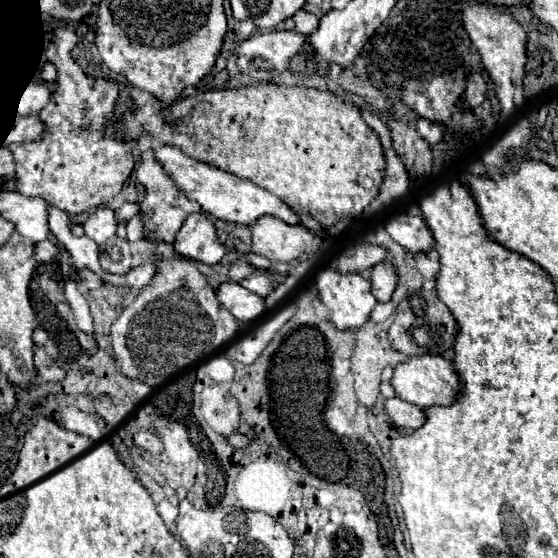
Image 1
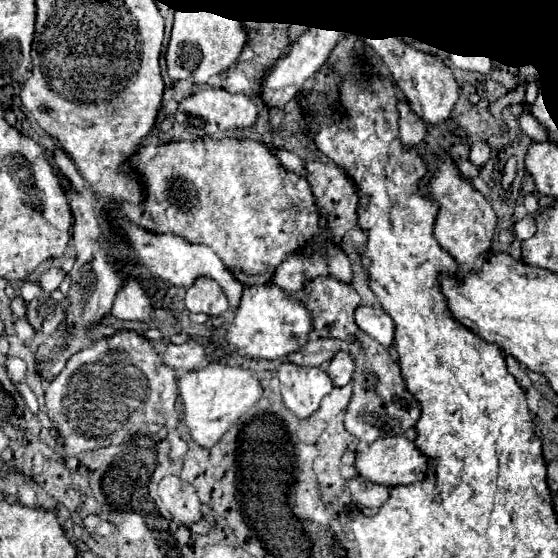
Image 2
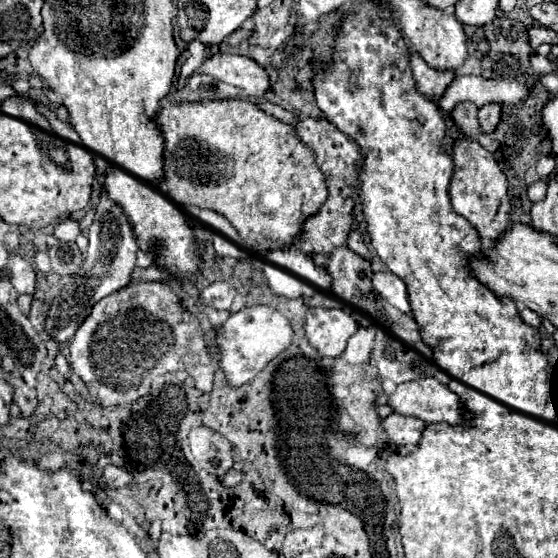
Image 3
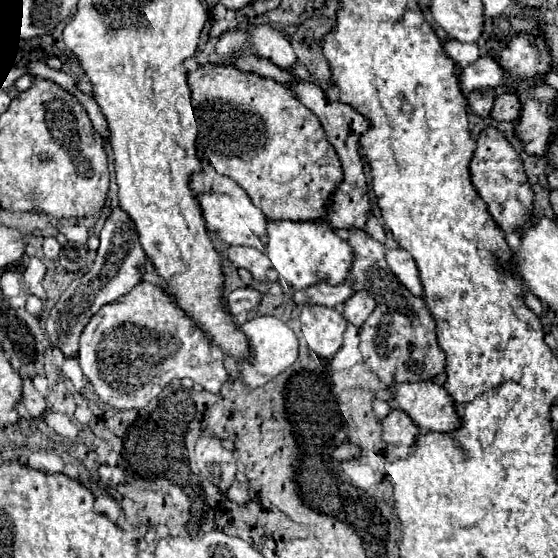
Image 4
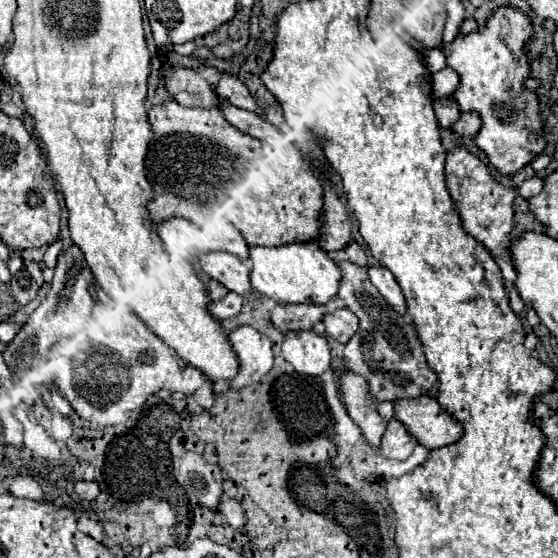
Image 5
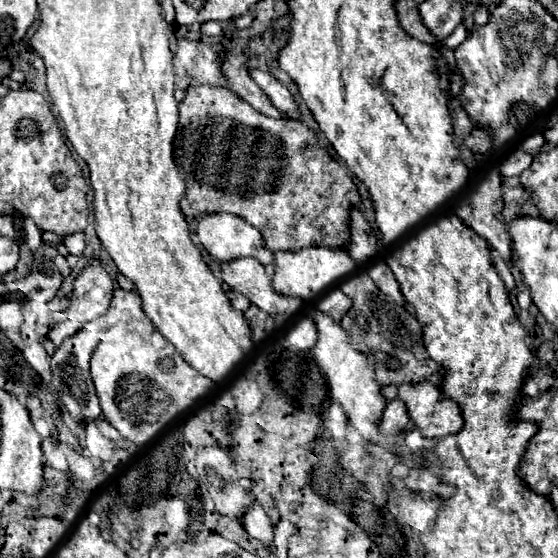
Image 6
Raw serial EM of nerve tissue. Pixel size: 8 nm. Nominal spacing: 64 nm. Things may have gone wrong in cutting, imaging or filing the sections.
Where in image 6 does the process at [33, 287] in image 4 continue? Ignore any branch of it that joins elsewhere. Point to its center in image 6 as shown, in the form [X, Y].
[67, 329]

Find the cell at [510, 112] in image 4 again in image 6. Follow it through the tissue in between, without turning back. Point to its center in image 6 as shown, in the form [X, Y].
[479, 142]

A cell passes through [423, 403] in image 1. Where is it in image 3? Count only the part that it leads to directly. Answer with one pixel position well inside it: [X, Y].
[431, 401]

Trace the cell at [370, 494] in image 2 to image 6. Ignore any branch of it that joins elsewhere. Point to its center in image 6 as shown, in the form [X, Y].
[396, 417]

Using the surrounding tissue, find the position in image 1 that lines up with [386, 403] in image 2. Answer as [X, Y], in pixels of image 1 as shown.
[430, 322]

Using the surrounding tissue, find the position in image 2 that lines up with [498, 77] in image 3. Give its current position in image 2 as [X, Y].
[487, 122]

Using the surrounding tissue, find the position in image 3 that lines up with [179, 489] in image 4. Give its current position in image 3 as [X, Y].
[179, 488]

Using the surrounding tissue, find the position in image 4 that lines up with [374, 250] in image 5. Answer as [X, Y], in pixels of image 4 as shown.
[395, 235]

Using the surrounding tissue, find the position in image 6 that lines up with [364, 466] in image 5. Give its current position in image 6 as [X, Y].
[357, 448]

